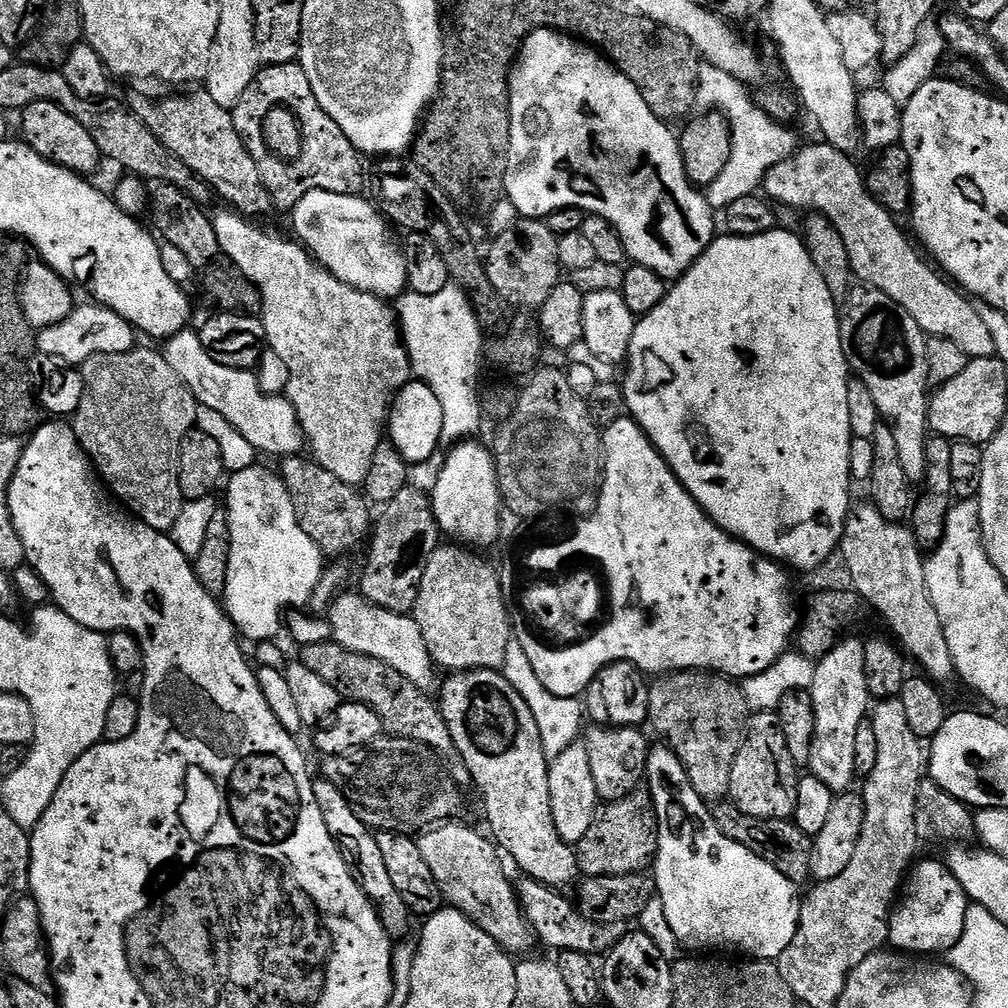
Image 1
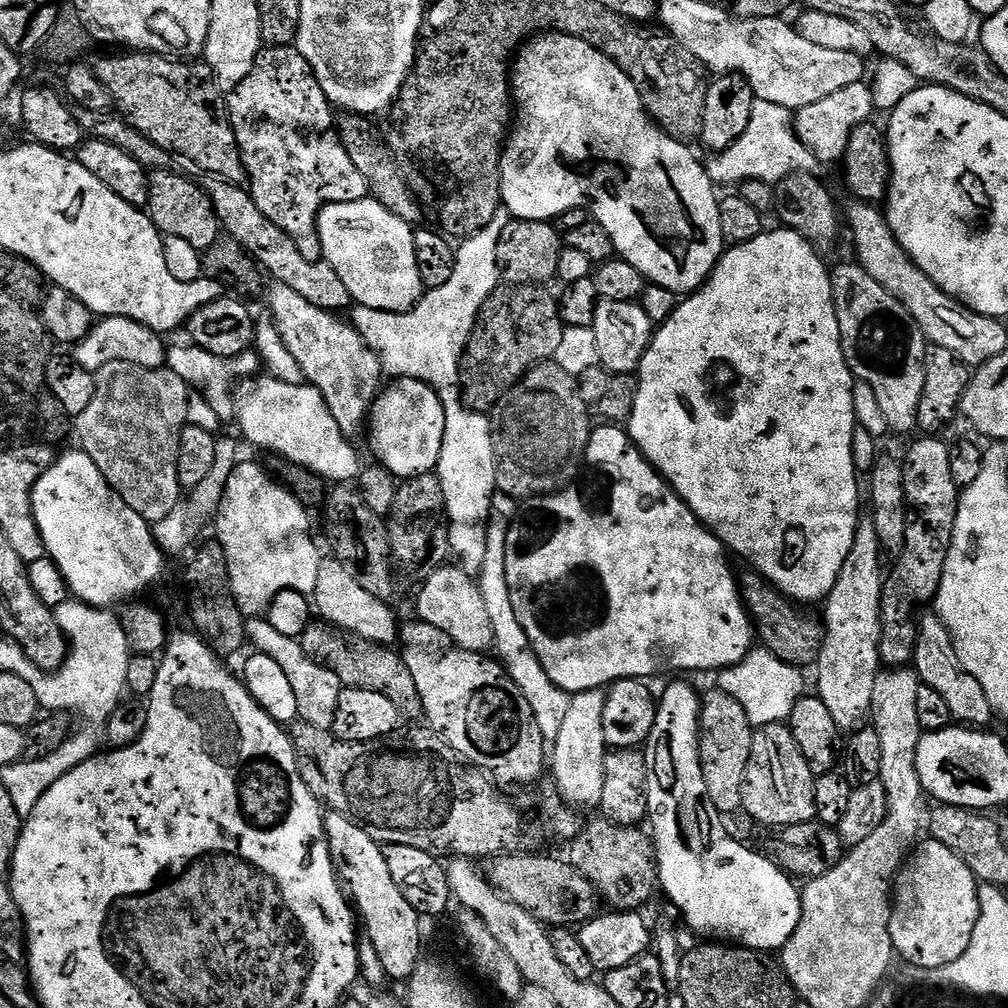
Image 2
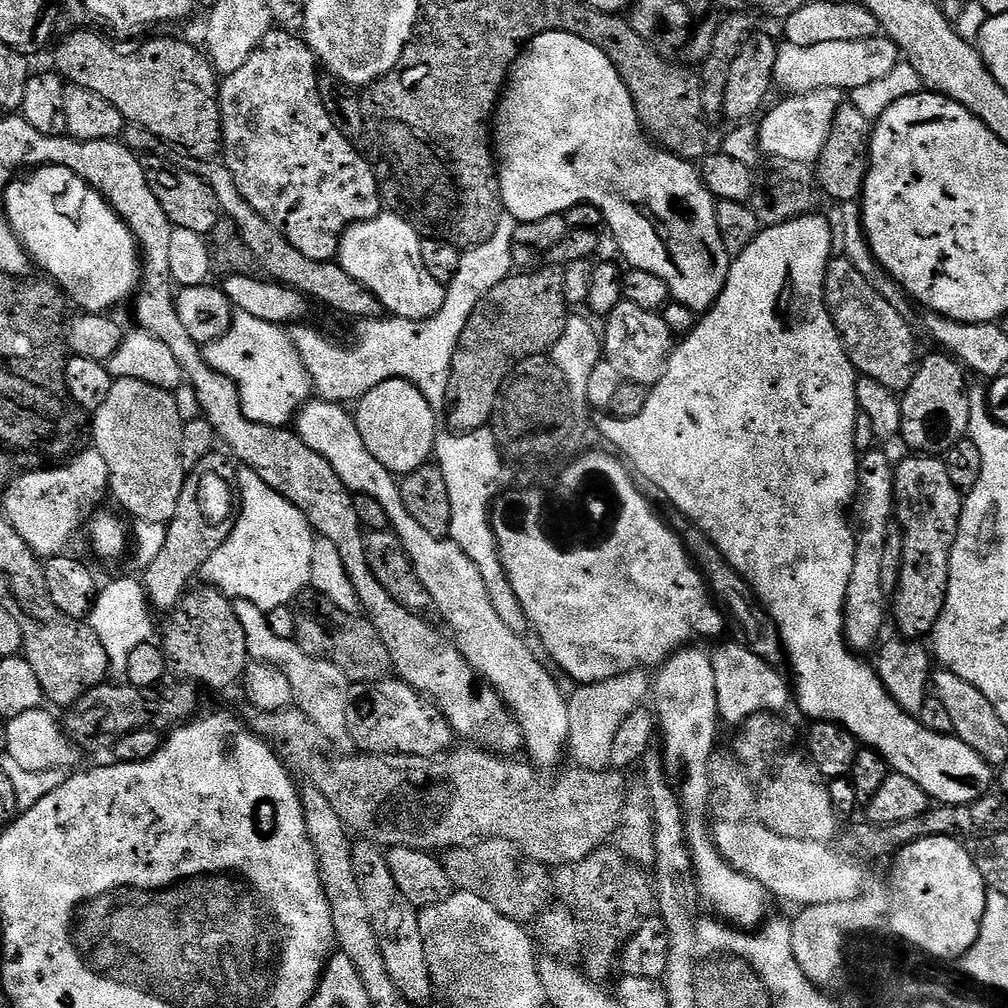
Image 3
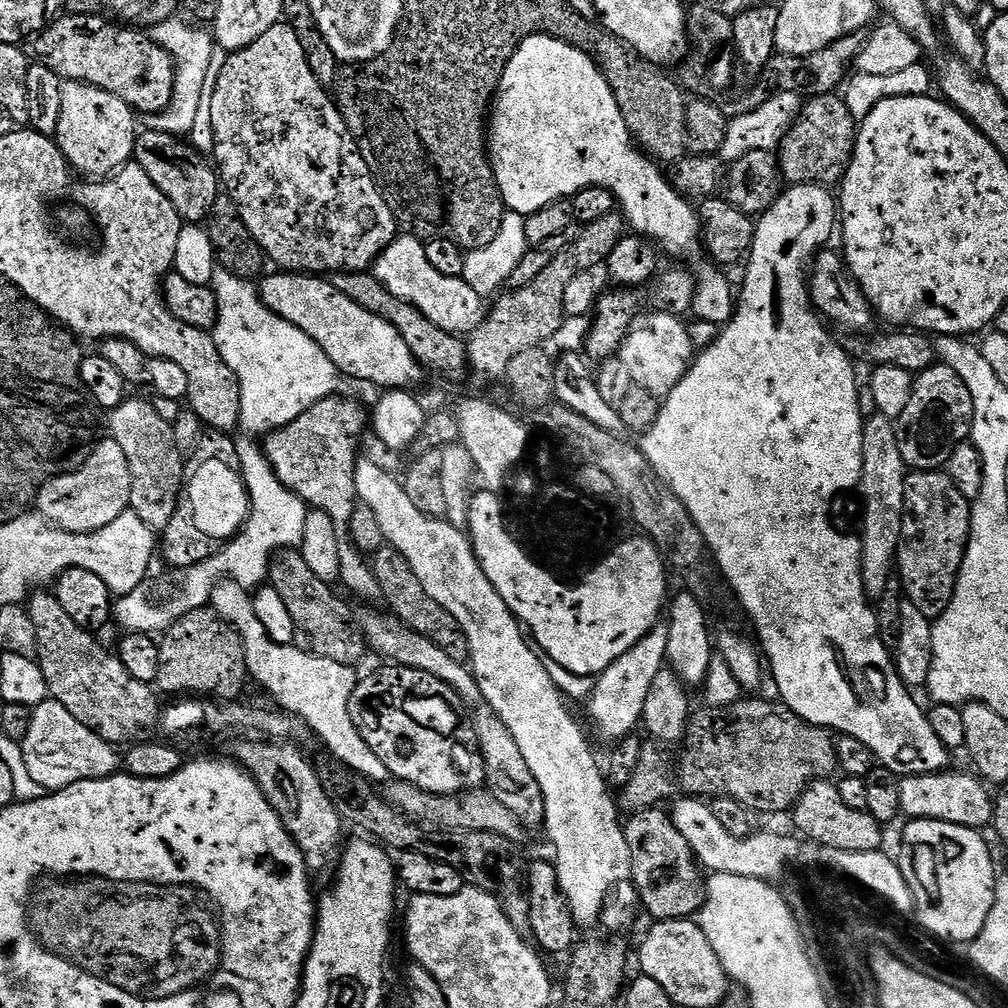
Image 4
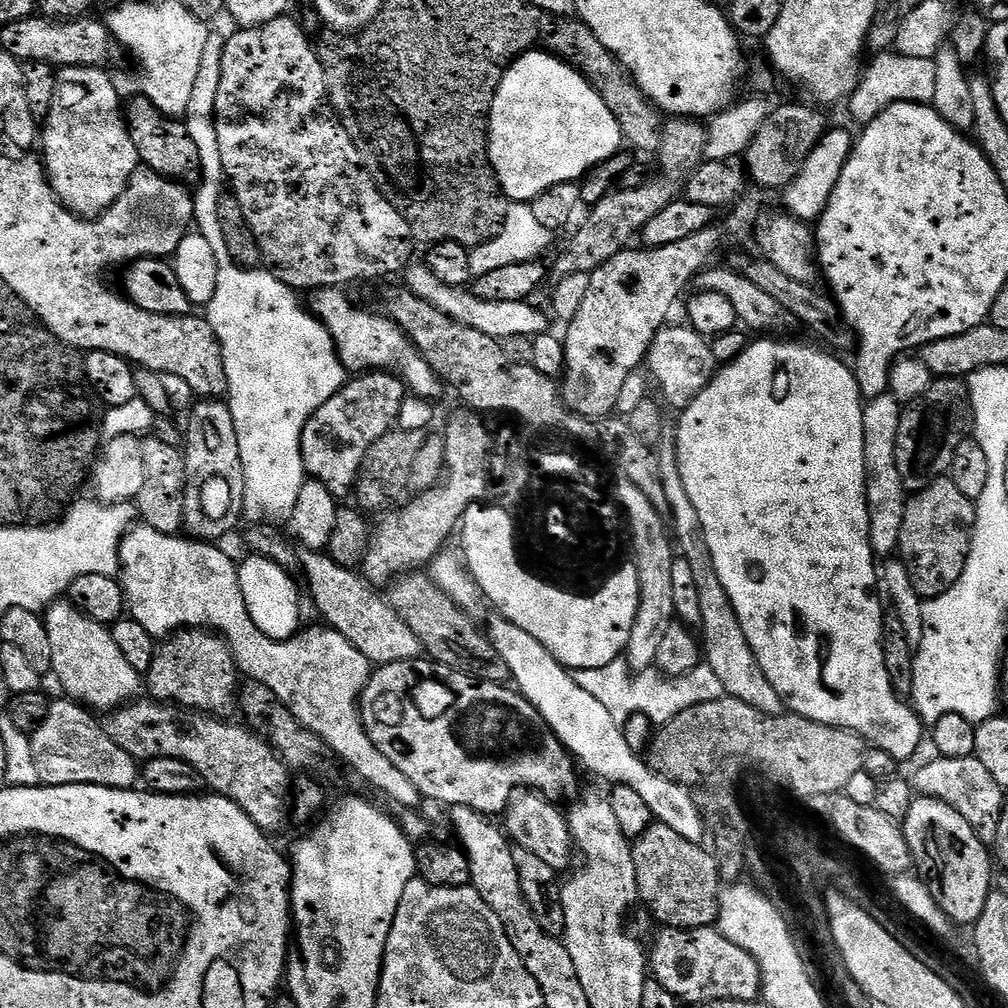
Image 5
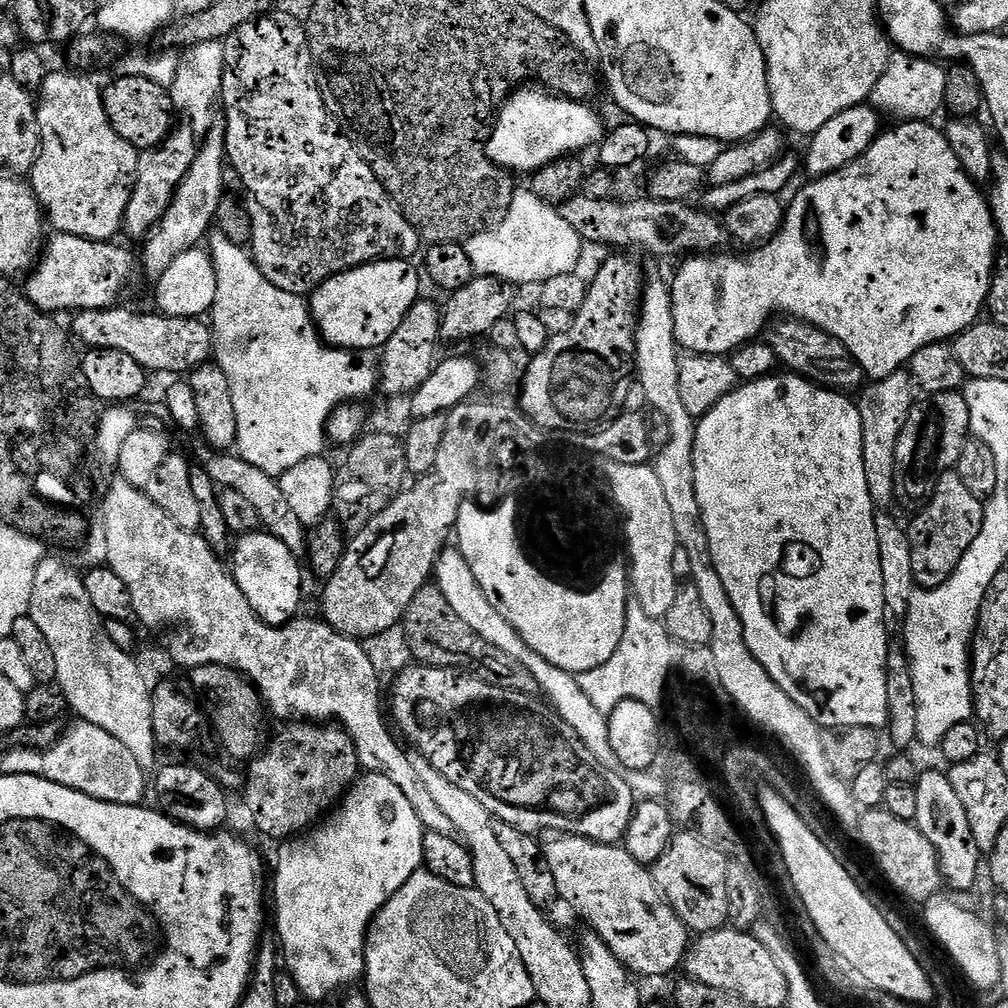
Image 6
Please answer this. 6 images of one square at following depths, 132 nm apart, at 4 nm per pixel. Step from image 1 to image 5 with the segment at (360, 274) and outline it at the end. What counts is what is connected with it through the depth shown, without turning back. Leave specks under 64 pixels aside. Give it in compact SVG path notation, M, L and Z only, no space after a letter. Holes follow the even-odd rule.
M416 262L407 269L406 287L418 298L422 298L450 318L454 322L462 322L462 326L470 326L474 330L482 330L482 334L490 334L498 341L505 340L511 336L531 336L533 338L545 335L549 331L549 313L535 308L528 300L518 302L486 302L478 298L467 288L455 288L446 286L446 282L438 282L434 274L430 274L428 265L423 262ZM417 263L417 264L416 264ZM416 264L416 265L415 265Z

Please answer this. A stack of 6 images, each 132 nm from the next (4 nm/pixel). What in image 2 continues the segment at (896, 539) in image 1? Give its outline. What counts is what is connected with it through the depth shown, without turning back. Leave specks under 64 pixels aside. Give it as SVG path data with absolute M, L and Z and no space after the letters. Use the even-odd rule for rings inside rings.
M931 615L919 617L920 633L916 639L911 667L919 674L921 685L936 691L946 702L957 725L977 730L987 729L991 725L988 723L994 720L994 713L986 699L986 693L982 690L982 682L978 682L978 678L973 678L971 674L966 674L962 662L958 662L958 650L954 650L954 642L948 633L948 627L940 621L939 615Z

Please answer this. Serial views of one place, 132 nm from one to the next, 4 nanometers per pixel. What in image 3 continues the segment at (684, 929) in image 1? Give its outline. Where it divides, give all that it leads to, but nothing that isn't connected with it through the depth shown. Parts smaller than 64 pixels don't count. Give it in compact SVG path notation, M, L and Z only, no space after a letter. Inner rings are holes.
M685 646L681 648L680 651L672 655L671 658L664 661L663 664L659 665L658 671L655 673L657 676L654 676L654 700L656 696L656 708L654 707L654 715L658 721L659 739L661 741L664 739L664 746L662 745L664 769L667 772L669 780L671 781L671 787L675 789L677 795L680 797L680 804L682 808L684 809L685 813L690 814L686 820L688 846L689 850L692 852L692 870L701 901L703 901L707 907L709 904L710 907L716 908L716 911L714 912L720 920L725 921L738 929L756 930L765 923L766 917L769 915L767 912L768 900L770 901L770 893L767 892L757 880L750 878L746 874L742 874L724 861L722 854L719 852L719 850L716 849L716 843L712 841L710 824L707 824L707 822L704 821L704 812L706 816L706 813L709 811L708 795L710 794L710 778L708 777L708 767L710 766L710 758L712 757L713 752L717 751L718 748L718 744L716 744L716 731L718 731L719 728L722 728L722 721L720 719L720 715L718 714L718 690L714 690L714 666L712 665L712 657L707 651L704 653L702 649L696 647L700 646Z

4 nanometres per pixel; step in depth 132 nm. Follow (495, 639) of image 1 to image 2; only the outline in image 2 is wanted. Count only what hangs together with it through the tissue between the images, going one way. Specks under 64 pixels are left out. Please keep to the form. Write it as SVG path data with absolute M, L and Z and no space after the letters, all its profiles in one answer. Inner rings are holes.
M448 567L437 568L419 585L415 615L425 624L442 630L442 634L449 636L462 650L487 653L495 645L495 634L491 628L490 615L486 612L480 585L463 568Z

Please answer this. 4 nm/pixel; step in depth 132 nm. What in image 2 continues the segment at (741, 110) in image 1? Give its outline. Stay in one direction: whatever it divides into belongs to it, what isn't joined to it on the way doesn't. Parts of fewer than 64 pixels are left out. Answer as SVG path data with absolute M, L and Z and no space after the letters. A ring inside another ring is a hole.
M757 100L751 111L750 125L746 133L724 152L713 155L707 161L708 176L713 185L743 184L749 180L764 181L775 185L798 172L813 173L818 166L816 156L797 138L793 128L794 116L791 109L777 106L765 100Z

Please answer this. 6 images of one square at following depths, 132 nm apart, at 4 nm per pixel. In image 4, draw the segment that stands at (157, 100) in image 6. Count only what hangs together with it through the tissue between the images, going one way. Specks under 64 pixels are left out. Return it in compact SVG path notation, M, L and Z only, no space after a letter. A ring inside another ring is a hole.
M140 132L136 138L134 163L150 174L150 182L170 198L174 210L189 225L203 225L212 212L214 202L222 195L222 185L217 169L208 164L203 155L187 139L170 133Z

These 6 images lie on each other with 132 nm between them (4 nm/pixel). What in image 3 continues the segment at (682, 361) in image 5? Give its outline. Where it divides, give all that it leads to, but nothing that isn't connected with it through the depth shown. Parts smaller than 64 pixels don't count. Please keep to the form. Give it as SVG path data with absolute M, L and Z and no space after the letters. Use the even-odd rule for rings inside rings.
M624 302L621 303L615 312L607 316L605 324L608 325L602 328L603 359L609 362L611 366L614 366L615 370L618 370L621 381L643 384L645 386L657 384L666 370L668 359L672 357L672 349L674 347L672 331L670 326L666 326L663 315L660 312L642 310L642 306L634 306Z

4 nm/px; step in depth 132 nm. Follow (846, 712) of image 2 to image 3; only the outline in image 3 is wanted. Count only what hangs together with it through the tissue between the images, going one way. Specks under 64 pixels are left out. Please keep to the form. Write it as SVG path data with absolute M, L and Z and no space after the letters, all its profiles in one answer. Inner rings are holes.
M873 446L868 449L867 452L863 453L859 457L857 466L856 466L856 494L855 499L860 500L860 524L864 529L859 529L858 535L856 536L856 549L854 550L854 570L850 574L850 586L846 586L846 606L844 607L844 634L848 638L849 645L857 653L864 654L867 653L867 648L875 649L877 647L878 641L881 639L880 631L884 628L884 612L886 616L886 597L884 591L882 590L882 553L886 551L886 538L888 537L889 528L893 527L894 524L894 505L896 502L896 464L894 460L891 460L886 453L883 452L883 447Z

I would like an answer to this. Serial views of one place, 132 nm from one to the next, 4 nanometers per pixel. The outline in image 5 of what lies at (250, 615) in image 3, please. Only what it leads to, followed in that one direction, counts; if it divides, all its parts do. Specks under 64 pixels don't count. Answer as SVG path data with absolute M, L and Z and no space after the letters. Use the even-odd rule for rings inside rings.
M137 523L128 529L120 540L120 570L118 579L124 585L124 599L131 619L142 624L152 637L167 638L185 628L215 630L228 642L236 667L247 679L261 680L266 687L274 690L283 704L318 738L322 738L336 751L337 757L344 760L369 784L384 796L393 800L393 805L401 808L419 809L422 804L420 791L374 746L360 721L360 696L368 685L368 677L374 668L361 652L357 650L340 632L327 626L308 628L296 633L288 640L272 640L250 618L246 602L240 589L240 574L237 561L232 561L226 553L212 542L201 542L183 535L167 536L154 530L149 524Z

